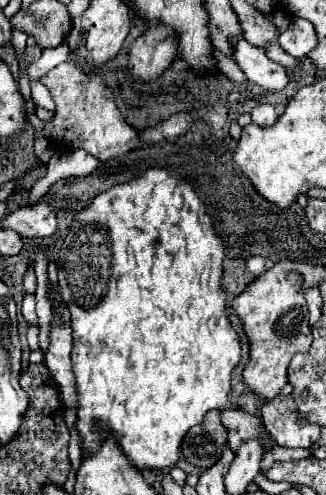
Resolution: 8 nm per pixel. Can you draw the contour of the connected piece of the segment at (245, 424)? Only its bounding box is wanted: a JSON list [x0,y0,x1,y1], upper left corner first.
[221,409,271,451]

